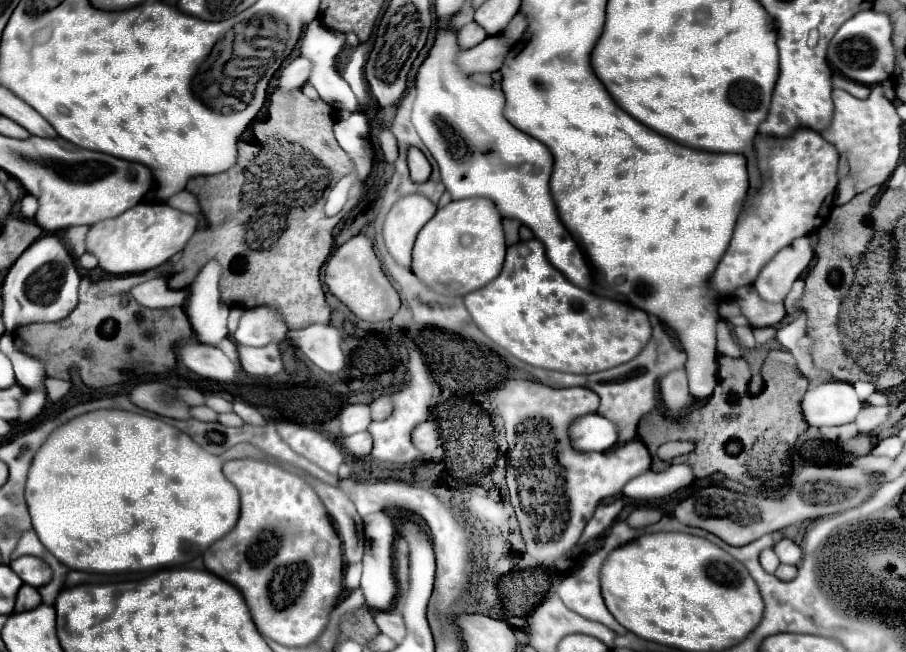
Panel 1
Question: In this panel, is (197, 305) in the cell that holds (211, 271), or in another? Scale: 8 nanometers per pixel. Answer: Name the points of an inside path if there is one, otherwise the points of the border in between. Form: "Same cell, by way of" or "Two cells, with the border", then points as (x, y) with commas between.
Same cell, by way of (202, 288)

